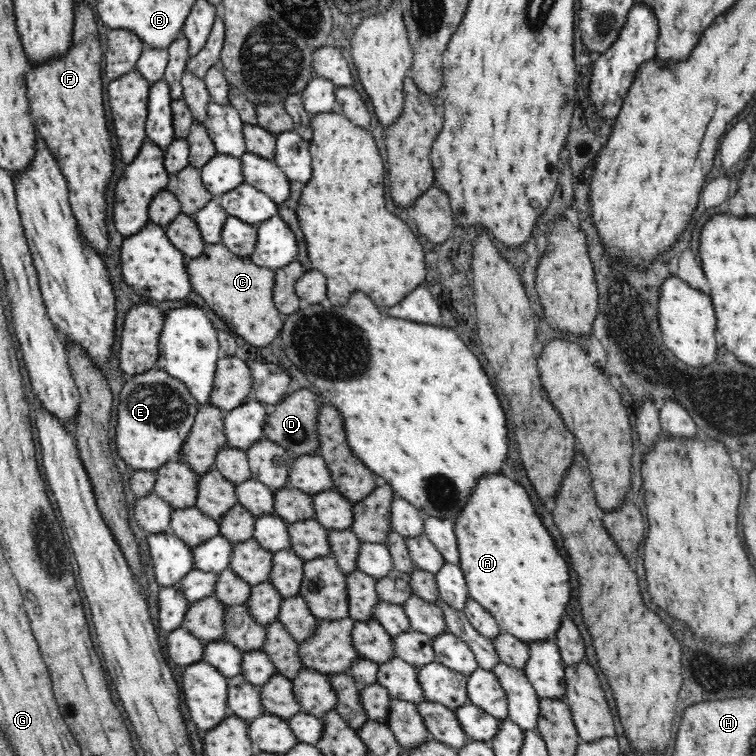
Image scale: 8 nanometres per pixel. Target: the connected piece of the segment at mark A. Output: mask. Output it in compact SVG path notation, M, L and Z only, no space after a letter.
M502 472L488 474L486 478L482 476L482 478L476 482L476 486L474 486L474 490L472 490L472 494L470 494L470 498L468 498L467 506L455 520L454 530L456 533L456 543L458 543L458 552L460 553L460 568L466 579L466 588L468 589L469 596L492 613L501 631L515 636L524 644L528 645L530 642L540 642L540 640L554 640L556 632L558 632L558 628L560 628L562 616L566 614L566 606L568 606L568 602L570 602L570 592L572 592L572 586L570 586L570 570L568 570L568 562L566 562L566 559L560 558L560 552L558 552L558 548L556 548L556 544L554 544L554 539L548 534L548 529L542 524L538 514L534 511L534 506L532 506L532 502L530 502L530 498L524 487L522 487L518 481L515 481L514 478L510 479L506 477Z

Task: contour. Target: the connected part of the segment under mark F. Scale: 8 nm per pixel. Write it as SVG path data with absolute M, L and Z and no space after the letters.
M84 2L76 6L74 20L72 42L66 54L27 68L27 95L37 134L44 139L65 176L69 202L80 231L104 260L110 244L104 192L114 174L114 148L109 139L102 98L103 54L96 16Z

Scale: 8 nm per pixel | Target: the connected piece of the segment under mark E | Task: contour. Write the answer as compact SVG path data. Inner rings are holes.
M162 369L126 377L116 406L118 456L135 470L158 471L168 462L181 461L182 444L194 424L198 404L182 381Z

